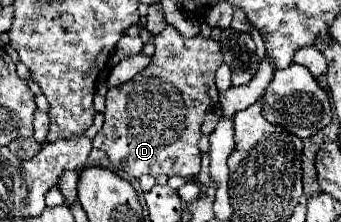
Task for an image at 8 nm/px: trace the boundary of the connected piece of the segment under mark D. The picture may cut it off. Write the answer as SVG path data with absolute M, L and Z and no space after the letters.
M170 25L154 37L154 47L156 47L156 53L152 55L152 61L144 71L140 71L128 83L108 89L104 125L94 137L92 145L106 151L112 165L124 171L132 179L138 179L144 173L154 177L178 175L178 177L190 179L200 173L198 139L200 139L200 127L210 109L210 97L206 91L208 91L208 85L214 81L216 69L224 61L222 49L214 39L204 39L202 35L194 39L186 39Z

